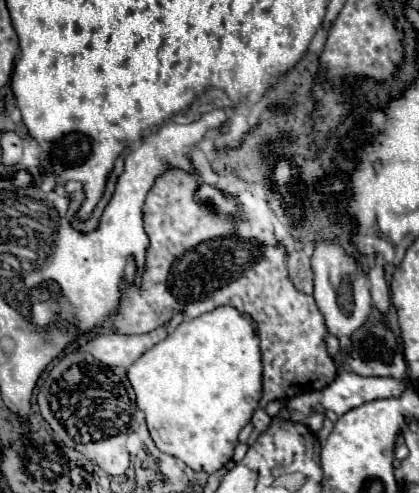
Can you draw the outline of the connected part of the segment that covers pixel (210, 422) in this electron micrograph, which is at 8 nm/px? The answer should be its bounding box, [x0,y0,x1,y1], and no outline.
[128,307,262,473]

